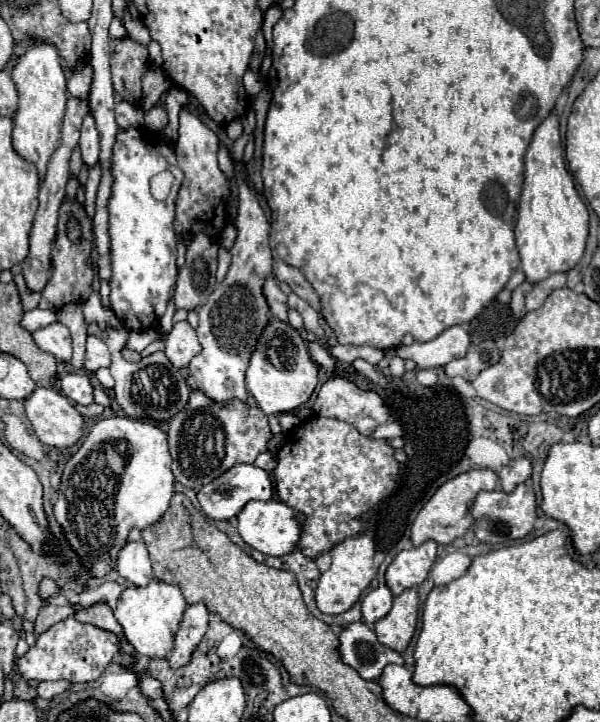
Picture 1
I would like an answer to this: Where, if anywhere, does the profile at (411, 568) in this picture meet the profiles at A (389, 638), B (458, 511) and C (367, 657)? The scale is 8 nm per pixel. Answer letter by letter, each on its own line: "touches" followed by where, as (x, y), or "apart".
A: touches (403, 591)
B: touches (426, 541)
C: apart

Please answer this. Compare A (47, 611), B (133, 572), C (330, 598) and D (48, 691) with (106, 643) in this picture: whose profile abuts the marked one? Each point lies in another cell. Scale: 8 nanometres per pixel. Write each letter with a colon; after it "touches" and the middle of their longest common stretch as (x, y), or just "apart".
A: touches (55, 623)
B: apart
C: apart
D: touches (55, 680)

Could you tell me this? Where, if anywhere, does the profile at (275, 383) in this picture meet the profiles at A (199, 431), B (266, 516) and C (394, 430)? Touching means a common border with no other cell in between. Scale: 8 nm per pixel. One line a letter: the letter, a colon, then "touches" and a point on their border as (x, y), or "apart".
A: touches (259, 407)
B: apart
C: apart

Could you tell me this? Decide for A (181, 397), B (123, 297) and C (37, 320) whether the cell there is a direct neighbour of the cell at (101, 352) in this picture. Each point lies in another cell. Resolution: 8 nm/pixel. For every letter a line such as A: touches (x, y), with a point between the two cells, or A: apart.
A: touches (108, 349)
B: apart
C: apart

